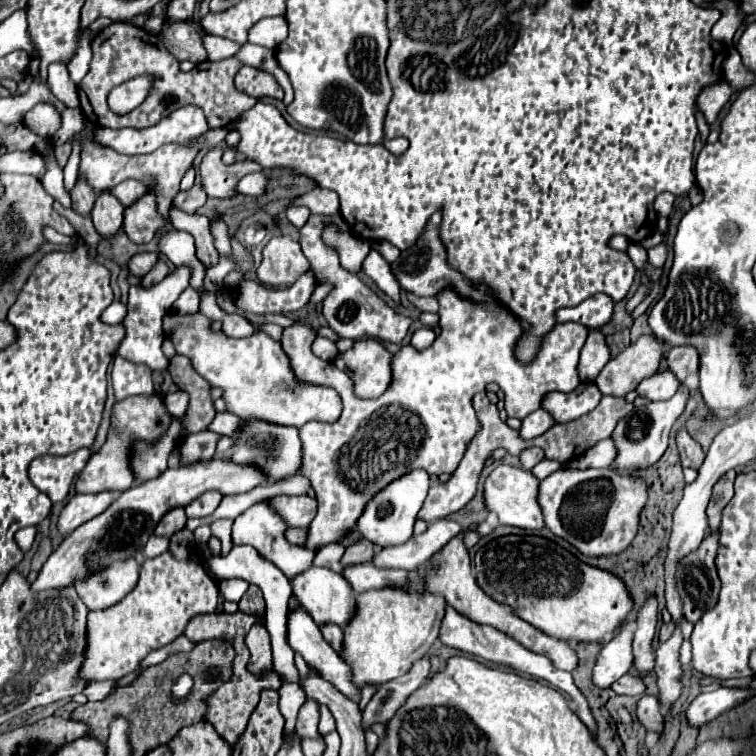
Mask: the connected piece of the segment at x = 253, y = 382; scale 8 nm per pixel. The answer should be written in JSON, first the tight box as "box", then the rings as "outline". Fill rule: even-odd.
{"box":[164,312,342,436],"outline":[[[174,312],[166,314],[164,332],[174,342],[176,352],[188,356],[192,368],[202,378],[206,378],[212,386],[222,388],[226,410],[234,412],[234,414],[230,412],[216,414],[214,422],[208,426],[208,430],[212,432],[234,436],[240,426],[238,416],[242,418],[254,416],[260,420],[268,420],[282,426],[296,426],[296,428],[302,428],[310,420],[336,422],[340,418],[342,400],[338,392],[328,386],[298,382],[280,342],[272,340],[264,332],[252,334],[250,338],[244,340],[228,338],[224,332],[212,332],[210,320],[198,312],[192,316],[178,316]]]}

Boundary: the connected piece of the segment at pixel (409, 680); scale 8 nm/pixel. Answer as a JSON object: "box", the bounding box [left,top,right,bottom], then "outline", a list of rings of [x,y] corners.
{"box":[362,656,430,728],"outline":[[[430,656],[414,662],[414,666],[400,678],[382,684],[362,712],[364,728],[370,728],[372,722],[382,724],[388,722],[394,716],[394,712],[404,704],[404,700],[426,680],[428,674],[430,674]]]}

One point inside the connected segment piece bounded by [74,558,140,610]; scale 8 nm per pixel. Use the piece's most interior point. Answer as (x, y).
(106, 588)

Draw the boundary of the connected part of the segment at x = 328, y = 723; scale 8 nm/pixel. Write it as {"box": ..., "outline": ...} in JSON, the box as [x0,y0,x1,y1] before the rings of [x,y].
{"box":[320,706,336,736],"outline":[[[320,706],[320,734],[326,736],[330,732],[336,730],[336,722],[334,722],[334,716],[330,714],[330,710],[326,706]]]}

